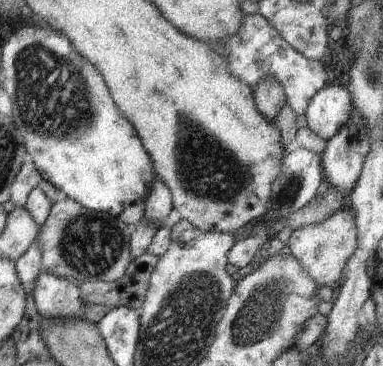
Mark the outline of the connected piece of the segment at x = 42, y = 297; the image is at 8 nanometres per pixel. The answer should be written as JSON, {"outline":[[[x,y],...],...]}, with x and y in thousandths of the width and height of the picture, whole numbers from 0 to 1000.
{"outline":[[[117,740],[94,762],[86,822],[117,874],[201,874],[222,866],[219,787]]]}

